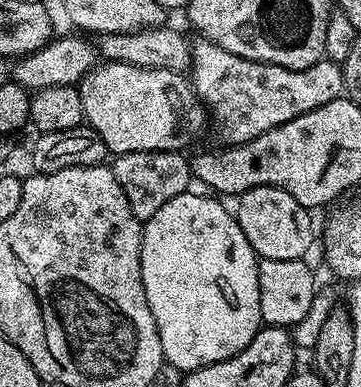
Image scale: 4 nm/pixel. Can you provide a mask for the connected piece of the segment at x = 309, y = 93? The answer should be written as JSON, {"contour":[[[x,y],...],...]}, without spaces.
{"contour":[[[198,38],[193,41],[190,62],[188,76],[192,81],[194,95],[205,104],[212,128],[218,131],[218,136],[222,139],[219,141],[226,146],[246,144],[284,122],[292,122],[292,118],[300,118],[300,114],[308,114],[308,110],[316,110],[316,106],[324,106],[324,102],[339,99],[344,92],[342,65],[325,58],[307,68],[292,70],[275,64],[245,60],[236,54],[228,54],[228,50],[216,46],[211,40]]]}

